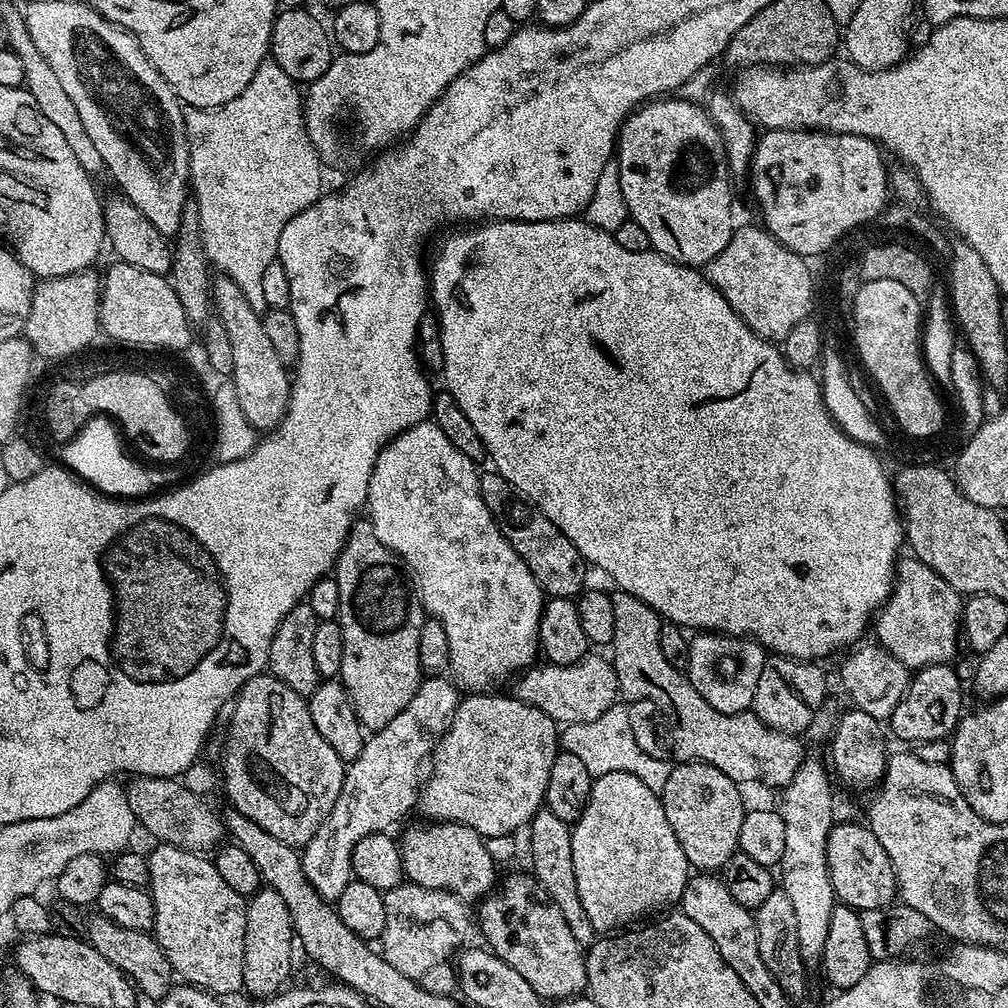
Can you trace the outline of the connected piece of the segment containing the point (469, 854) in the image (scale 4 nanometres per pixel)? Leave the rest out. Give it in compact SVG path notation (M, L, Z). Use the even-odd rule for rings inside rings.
M433 821L410 827L400 837L400 855L403 858L405 879L424 889L446 889L447 892L472 904L495 887L497 863L490 856L485 837L465 824Z

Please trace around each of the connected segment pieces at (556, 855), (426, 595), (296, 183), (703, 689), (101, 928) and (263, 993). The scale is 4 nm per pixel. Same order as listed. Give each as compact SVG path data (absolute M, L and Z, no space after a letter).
M544 806L532 815L526 828L527 832L528 848L532 851L531 875L535 876L536 881L544 887L546 894L550 894L554 906L558 906L562 910L562 914L570 926L570 934L574 934L574 938L578 938L581 948L586 950L597 940L598 933L590 924L578 896L577 879L574 874L574 857L571 854L572 828L569 821L558 818L558 814L554 814L547 806Z
M425 422L416 424L413 428L407 428L401 436L389 440L388 445L376 455L374 474L370 474L366 516L374 526L374 534L378 534L378 542L382 542L382 546L389 548L395 556L401 557L407 571L409 573L412 571L416 575L414 588L420 597L420 604L424 607L425 613L431 619L442 622L442 630L446 630L446 638L450 642L450 676L457 689L468 694L480 694L491 689L488 687L495 680L506 679L507 681L537 663L540 652L540 619L546 594L538 586L534 574L530 574L530 566L526 566L518 550L514 550L514 546L506 542L502 530L498 530L496 520L490 514L486 502L482 502L480 472L477 465L470 458L466 458L466 454L462 454L462 450L458 450L458 446L454 446L454 442L446 438L446 434L442 434L442 430L435 422Z
M266 58L258 66L254 78L250 78L250 86L246 86L238 98L230 98L230 102L213 108L184 108L190 192L198 202L204 254L217 273L258 274L266 270L270 262L278 259L278 238L282 238L282 230L290 218L309 208L322 195L322 161L308 137L302 92L296 88L299 88L297 81L292 80L282 66Z
M701 631L691 637L686 675L694 690L698 690L698 694L702 694L702 698L706 698L714 710L722 710L722 714L738 714L751 709L765 659L766 650L757 640Z
M101 914L94 916L93 920L91 917L86 928L86 939L94 946L94 950L98 950L98 954L102 954L102 958L114 962L114 966L118 966L118 970L126 973L141 997L149 996L149 1001L155 1002L167 995L169 988L174 984L174 973L155 935L151 931L139 932L126 929Z
M267 886L258 889L247 901L247 905L242 966L243 991L249 992L252 996L260 996L259 998L271 998L289 983L288 975L292 972L294 933L290 910L286 910L286 902L282 902L282 894Z

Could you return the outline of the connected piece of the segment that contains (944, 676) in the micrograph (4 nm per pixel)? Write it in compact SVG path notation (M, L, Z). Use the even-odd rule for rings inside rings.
M951 663L931 664L925 668L919 669L909 679L908 689L902 698L902 702L898 702L898 706L894 706L894 714L890 718L892 724L892 732L900 740L905 740L905 745L915 746L922 742L934 742L935 740L948 740L955 733L956 724L960 721L964 708L964 688L960 685L960 676L952 669Z

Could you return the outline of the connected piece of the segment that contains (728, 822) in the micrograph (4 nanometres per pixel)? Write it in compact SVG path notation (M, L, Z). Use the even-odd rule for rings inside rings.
M683 761L671 767L660 797L666 819L693 869L719 871L739 849L742 820L748 813L742 792L736 781L709 763Z

